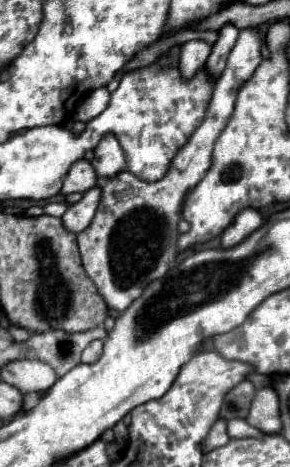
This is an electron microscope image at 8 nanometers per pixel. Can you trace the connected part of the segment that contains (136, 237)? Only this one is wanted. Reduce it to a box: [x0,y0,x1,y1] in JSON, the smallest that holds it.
[78,29,264,311]

